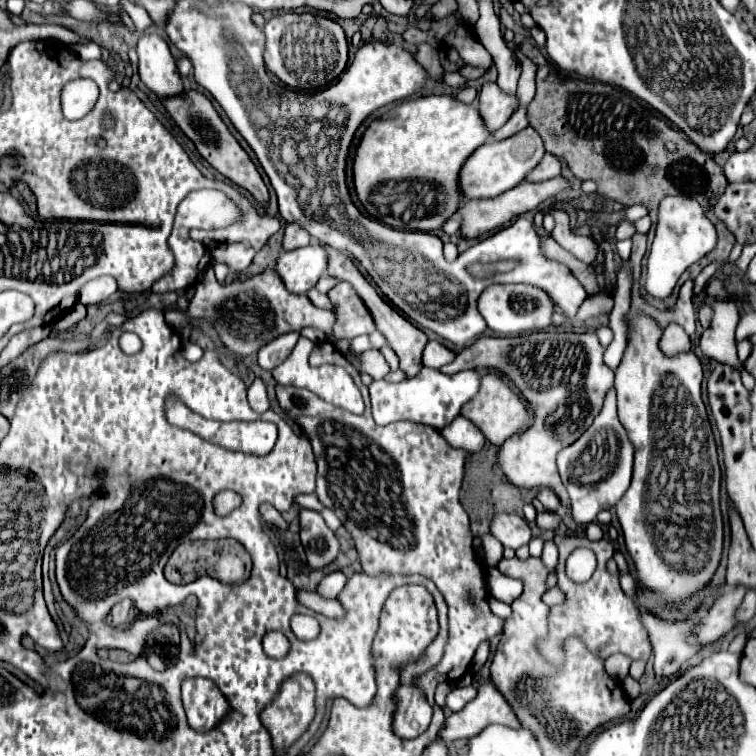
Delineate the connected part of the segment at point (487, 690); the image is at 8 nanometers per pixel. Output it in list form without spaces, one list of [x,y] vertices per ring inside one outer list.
[[[489,681],[479,687],[479,693],[473,701],[469,701],[459,713],[451,713],[447,717],[445,727],[439,731],[439,737],[447,743],[457,739],[471,739],[493,723],[513,727],[513,729],[521,727],[507,699],[503,699],[495,683]]]

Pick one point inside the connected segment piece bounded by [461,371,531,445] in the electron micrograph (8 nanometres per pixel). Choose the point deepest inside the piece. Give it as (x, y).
(497, 409)

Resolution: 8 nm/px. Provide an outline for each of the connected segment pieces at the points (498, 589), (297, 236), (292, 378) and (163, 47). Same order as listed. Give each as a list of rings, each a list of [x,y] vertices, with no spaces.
[[[491,567],[487,571],[487,587],[495,599],[499,599],[503,603],[511,603],[513,599],[517,599],[521,595],[523,581],[505,577],[501,571],[497,571],[497,567]]]
[[[289,223],[289,225],[285,227],[283,249],[293,251],[293,249],[299,249],[299,247],[307,247],[309,243],[311,243],[311,237],[309,237],[309,233],[307,233],[303,227],[299,227],[299,225],[295,225],[295,223]]]
[[[301,337],[301,339],[297,341],[295,349],[291,351],[291,355],[289,355],[281,365],[277,365],[277,367],[273,369],[275,381],[277,381],[279,385],[291,385],[291,387],[309,389],[309,391],[313,391],[315,395],[319,395],[321,399],[327,399],[329,403],[333,403],[333,405],[337,405],[337,407],[341,407],[341,409],[347,409],[347,411],[351,411],[351,413],[361,415],[361,413],[365,411],[363,397],[361,397],[357,385],[353,383],[351,375],[349,375],[343,367],[339,367],[339,365],[321,365],[321,367],[313,367],[313,365],[309,365],[307,357],[309,357],[309,353],[311,353],[311,349],[313,349],[315,345],[313,341]]]
[[[143,33],[137,43],[141,81],[159,97],[183,91],[181,75],[165,39],[157,33]]]

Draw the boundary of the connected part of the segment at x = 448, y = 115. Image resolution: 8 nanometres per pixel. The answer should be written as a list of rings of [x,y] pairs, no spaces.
[[[449,95],[403,101],[371,121],[363,133],[353,163],[357,197],[373,219],[381,219],[393,229],[437,231],[463,203],[459,187],[463,163],[489,137],[475,105],[465,105]]]

